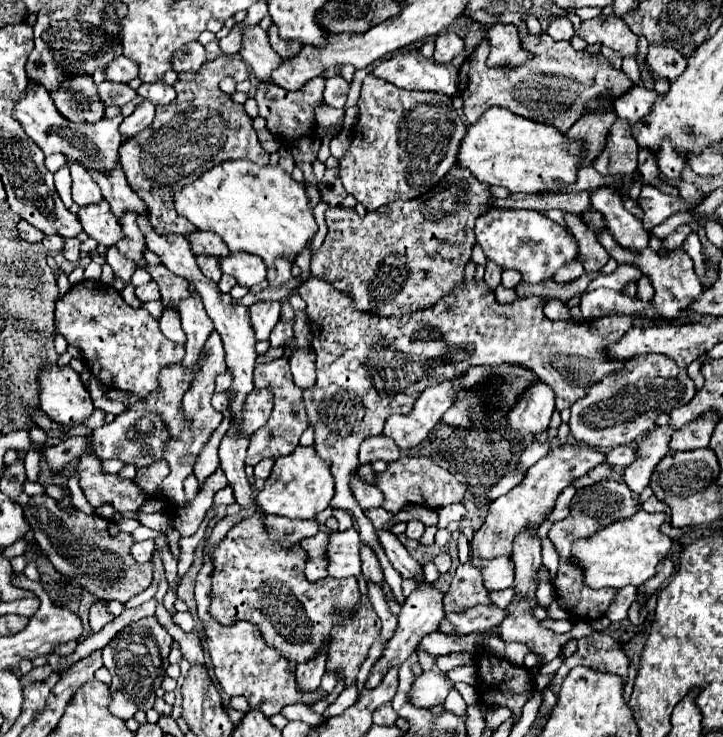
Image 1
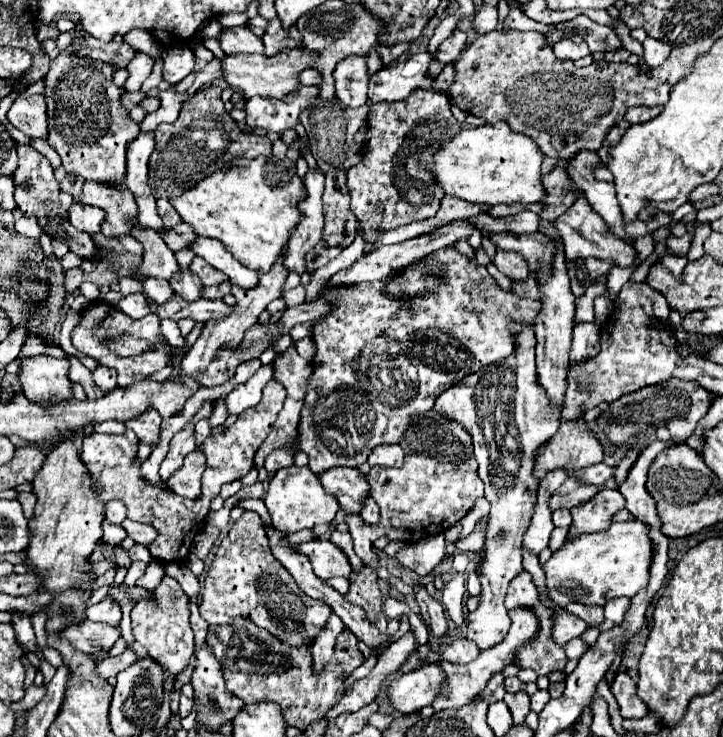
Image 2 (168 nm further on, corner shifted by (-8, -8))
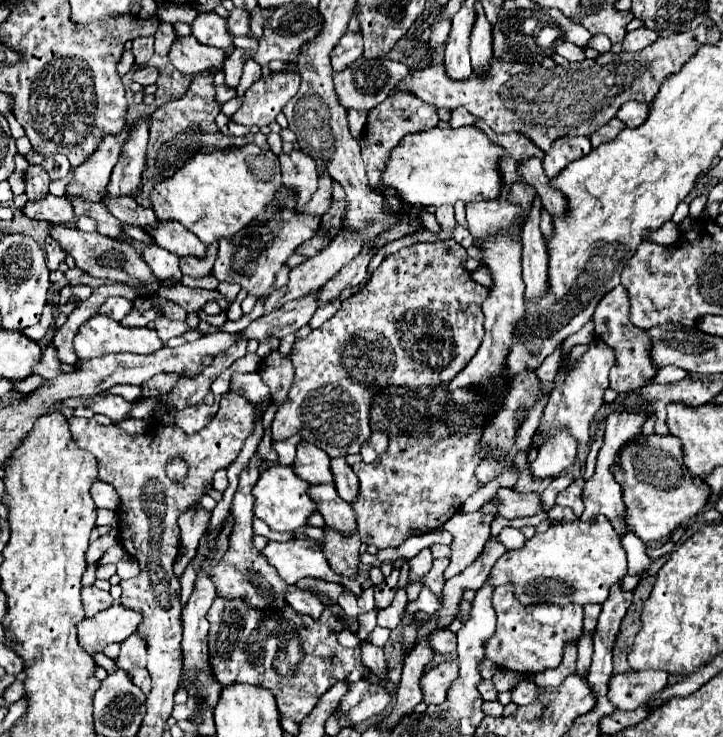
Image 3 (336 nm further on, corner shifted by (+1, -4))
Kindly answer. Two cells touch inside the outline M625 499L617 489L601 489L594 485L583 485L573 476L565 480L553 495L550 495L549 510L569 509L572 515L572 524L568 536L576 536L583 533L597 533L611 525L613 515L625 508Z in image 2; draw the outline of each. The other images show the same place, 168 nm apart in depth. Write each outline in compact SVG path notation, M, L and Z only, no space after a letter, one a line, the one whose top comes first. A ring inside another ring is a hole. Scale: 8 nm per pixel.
M573 476L565 480L558 489L555 490L553 495L550 495L549 510L555 512L557 509L569 509L582 505L589 501L600 491L599 487L594 485L583 485L576 481Z
M605 488L582 505L572 507L568 536L597 533L611 525L613 515L625 508L625 499L617 489Z

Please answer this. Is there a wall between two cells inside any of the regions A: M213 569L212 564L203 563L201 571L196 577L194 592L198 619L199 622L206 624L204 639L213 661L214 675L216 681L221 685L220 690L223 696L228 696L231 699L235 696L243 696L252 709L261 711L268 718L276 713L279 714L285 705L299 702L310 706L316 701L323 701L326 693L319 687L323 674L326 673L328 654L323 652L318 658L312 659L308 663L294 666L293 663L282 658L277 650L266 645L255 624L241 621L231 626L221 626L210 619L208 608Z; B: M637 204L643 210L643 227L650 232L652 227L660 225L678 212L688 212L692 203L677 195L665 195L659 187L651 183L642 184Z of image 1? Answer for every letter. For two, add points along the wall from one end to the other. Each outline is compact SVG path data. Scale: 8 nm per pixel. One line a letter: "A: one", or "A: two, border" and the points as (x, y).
A: two, border (296, 666), (293, 673), (297, 688), (301, 692), (306, 693), (318, 689)
B: one

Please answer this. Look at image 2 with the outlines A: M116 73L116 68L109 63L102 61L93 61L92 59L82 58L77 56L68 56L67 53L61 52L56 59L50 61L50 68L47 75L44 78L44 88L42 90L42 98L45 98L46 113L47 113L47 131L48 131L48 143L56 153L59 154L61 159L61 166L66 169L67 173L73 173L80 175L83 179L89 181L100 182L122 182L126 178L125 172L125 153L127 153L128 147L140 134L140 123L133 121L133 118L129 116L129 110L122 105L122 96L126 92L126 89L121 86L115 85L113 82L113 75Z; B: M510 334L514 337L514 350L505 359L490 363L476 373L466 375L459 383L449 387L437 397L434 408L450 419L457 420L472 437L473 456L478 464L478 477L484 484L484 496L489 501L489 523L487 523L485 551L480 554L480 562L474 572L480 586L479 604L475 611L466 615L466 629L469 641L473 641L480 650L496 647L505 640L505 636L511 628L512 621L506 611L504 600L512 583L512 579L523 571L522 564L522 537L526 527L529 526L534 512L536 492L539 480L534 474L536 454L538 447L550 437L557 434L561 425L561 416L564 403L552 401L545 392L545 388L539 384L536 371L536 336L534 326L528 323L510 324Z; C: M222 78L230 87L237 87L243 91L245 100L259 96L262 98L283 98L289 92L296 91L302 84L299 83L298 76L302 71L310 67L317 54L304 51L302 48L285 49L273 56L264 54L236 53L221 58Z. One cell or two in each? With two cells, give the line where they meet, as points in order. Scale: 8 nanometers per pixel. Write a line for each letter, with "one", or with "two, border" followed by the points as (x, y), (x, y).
A: one
B: one
C: one

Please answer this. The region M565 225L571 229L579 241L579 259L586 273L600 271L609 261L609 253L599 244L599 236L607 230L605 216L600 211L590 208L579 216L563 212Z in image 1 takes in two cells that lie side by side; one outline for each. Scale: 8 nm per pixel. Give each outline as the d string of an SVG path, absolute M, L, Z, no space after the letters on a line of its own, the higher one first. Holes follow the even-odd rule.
M590 208L588 211L584 211L580 217L581 221L583 221L583 223L585 223L598 237L607 230L605 216L600 213L600 211Z
M563 212L565 225L571 229L579 241L579 259L586 273L600 271L609 261L609 253L599 244L599 237L594 234L583 221L581 217L571 212Z

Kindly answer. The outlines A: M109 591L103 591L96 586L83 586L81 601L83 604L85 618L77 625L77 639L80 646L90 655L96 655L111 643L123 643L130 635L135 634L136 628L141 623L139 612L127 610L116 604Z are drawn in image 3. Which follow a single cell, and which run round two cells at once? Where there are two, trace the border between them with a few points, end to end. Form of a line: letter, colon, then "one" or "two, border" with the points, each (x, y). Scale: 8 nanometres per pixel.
A: two, border (115, 603), (107, 609), (100, 610), (93, 616), (85, 618)

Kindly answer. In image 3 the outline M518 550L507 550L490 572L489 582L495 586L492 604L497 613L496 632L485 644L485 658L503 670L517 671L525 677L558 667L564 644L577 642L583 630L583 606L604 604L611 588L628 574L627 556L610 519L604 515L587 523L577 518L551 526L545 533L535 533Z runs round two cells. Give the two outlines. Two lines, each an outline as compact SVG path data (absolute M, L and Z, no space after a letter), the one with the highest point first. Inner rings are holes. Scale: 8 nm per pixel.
M604 515L594 518L594 522L587 523L577 518L572 522L562 522L551 526L545 533L535 533L532 539L518 550L507 550L490 572L489 582L499 587L505 584L513 584L517 599L525 606L533 604L553 604L566 606L568 604L604 604L608 599L611 588L619 583L628 574L627 556L621 544L621 536L618 535L610 519Z
M513 584L495 587L492 604L497 613L496 632L485 644L485 658L503 670L517 671L525 677L558 667L564 644L577 642L583 630L583 606L568 604L533 604L525 606L517 599Z

